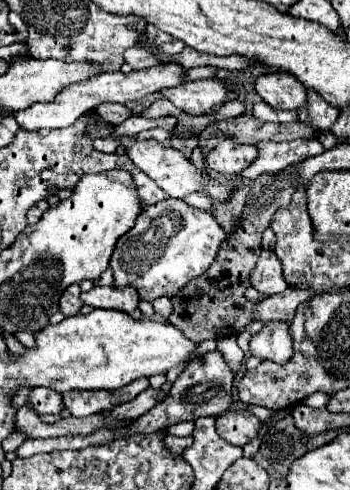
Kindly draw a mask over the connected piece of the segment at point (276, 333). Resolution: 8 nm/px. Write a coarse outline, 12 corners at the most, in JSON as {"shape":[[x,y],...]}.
{"shape":[[267,320],[251,354],[285,364],[293,356],[289,322]]}

